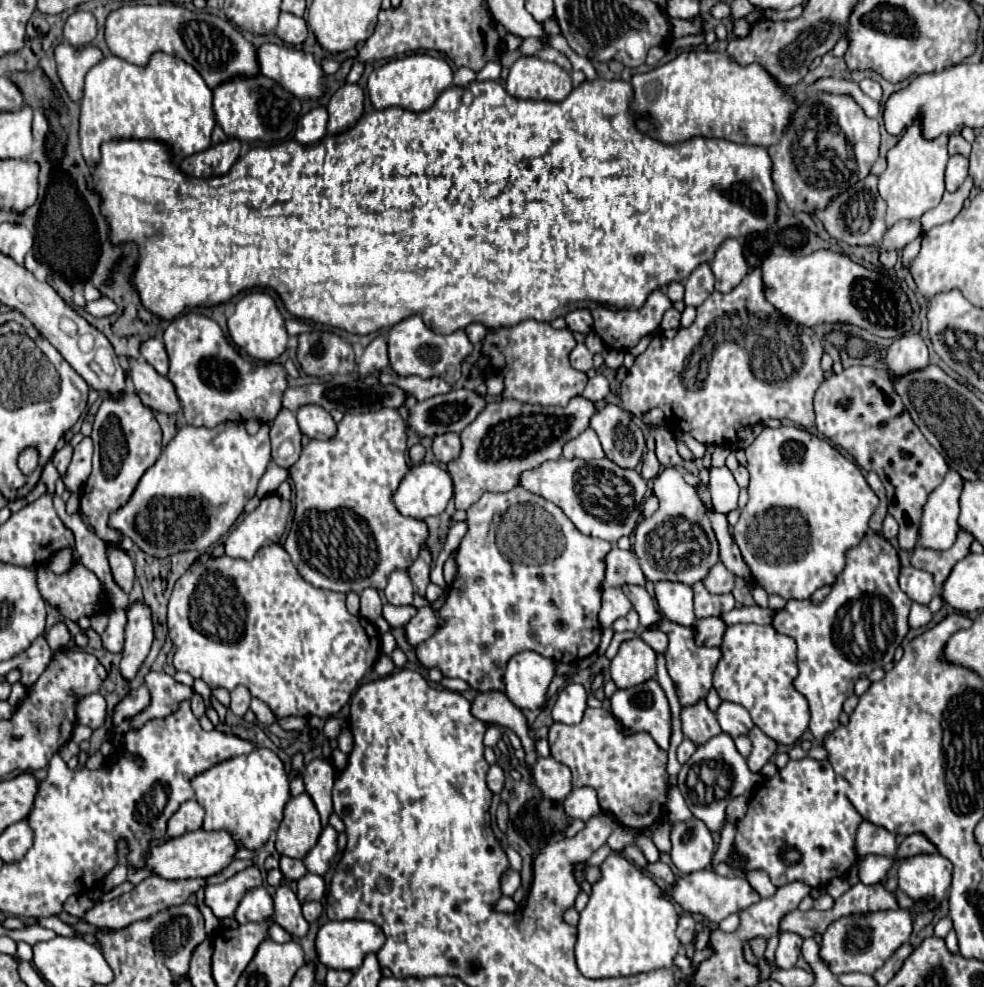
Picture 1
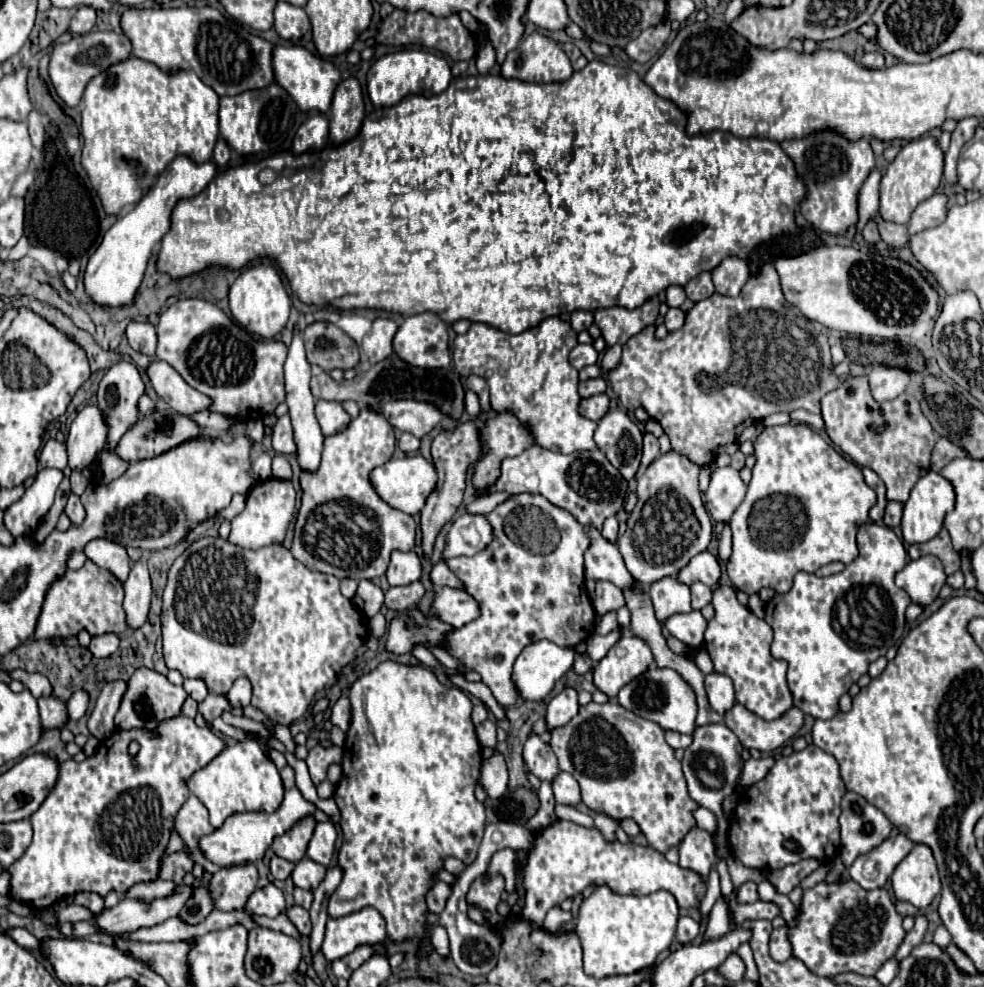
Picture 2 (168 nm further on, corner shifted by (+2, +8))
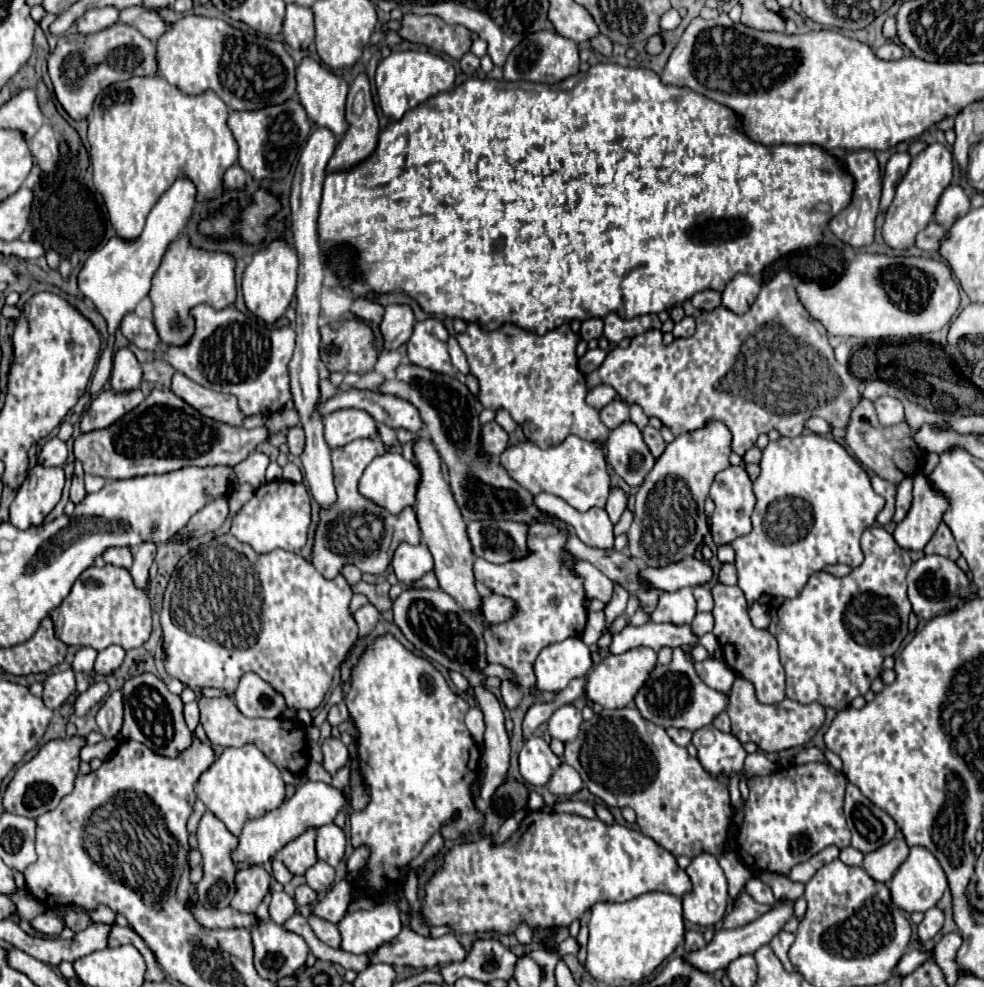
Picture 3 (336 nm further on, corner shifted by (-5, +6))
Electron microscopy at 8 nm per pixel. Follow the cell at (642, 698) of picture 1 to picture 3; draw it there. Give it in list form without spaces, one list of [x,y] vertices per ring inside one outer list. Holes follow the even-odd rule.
[[[682,649],[674,651],[674,657],[668,665],[656,665],[654,671],[650,673],[648,681],[644,687],[638,691],[634,699],[638,711],[642,713],[644,719],[668,729],[668,727],[682,727],[690,731],[698,731],[706,725],[712,723],[720,711],[726,709],[728,705],[728,695],[710,689],[694,671],[692,663],[686,659]]]

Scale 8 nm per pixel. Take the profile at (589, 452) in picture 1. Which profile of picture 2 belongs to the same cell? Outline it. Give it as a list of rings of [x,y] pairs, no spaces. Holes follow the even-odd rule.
[[[547,317],[537,327],[531,327],[517,335],[505,333],[501,329],[493,329],[491,325],[485,325],[485,323],[473,323],[465,335],[455,337],[453,363],[455,363],[455,371],[463,377],[469,377],[469,375],[483,377],[491,387],[491,409],[495,413],[505,411],[505,409],[515,411],[515,415],[523,423],[531,425],[537,445],[541,445],[549,451],[573,453],[573,451],[597,447],[593,441],[597,423],[581,417],[577,411],[577,405],[581,401],[581,397],[577,393],[579,371],[573,369],[569,363],[569,351],[575,345],[577,345],[577,333],[571,329],[571,325],[567,321],[561,321],[559,317]]]

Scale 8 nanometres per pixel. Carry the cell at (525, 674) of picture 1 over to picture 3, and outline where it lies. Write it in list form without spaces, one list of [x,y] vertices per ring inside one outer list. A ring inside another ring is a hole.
[[[568,637],[546,647],[534,663],[538,689],[550,693],[564,689],[572,679],[584,677],[590,669],[592,653],[580,637]]]

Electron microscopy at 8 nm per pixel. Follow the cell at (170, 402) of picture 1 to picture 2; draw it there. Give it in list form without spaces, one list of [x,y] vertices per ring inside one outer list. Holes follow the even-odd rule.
[[[155,359],[147,367],[147,375],[149,375],[149,381],[151,381],[155,393],[163,401],[167,401],[167,405],[171,405],[177,413],[191,415],[191,413],[203,411],[211,405],[209,397],[205,397],[197,389],[189,387],[183,381],[183,377],[165,361]]]

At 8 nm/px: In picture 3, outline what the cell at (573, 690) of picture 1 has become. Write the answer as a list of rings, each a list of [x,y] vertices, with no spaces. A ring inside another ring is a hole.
[[[564,705],[554,711],[548,721],[548,733],[562,743],[570,743],[576,739],[582,725],[582,713],[574,705]]]

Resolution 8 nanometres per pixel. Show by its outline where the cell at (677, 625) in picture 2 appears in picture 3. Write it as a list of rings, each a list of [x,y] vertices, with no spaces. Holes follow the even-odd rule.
[[[648,621],[640,627],[634,627],[628,623],[620,633],[612,635],[606,655],[620,655],[620,653],[626,653],[636,647],[650,647],[654,651],[658,651],[662,647],[676,649],[676,647],[682,647],[686,643],[696,643],[696,641],[698,641],[698,637],[692,635],[690,625],[676,627],[670,623],[658,625],[658,623]]]

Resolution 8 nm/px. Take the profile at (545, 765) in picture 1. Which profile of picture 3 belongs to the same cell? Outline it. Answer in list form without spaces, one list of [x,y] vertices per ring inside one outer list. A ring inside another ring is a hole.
[[[532,735],[532,739],[524,743],[518,761],[524,781],[532,785],[546,785],[552,771],[560,765],[560,759],[550,751],[550,745],[538,735]]]

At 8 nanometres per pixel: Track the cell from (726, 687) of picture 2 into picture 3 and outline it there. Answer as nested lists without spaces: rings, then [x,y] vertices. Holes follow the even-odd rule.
[[[704,659],[700,663],[694,663],[694,669],[696,669],[698,677],[708,687],[712,687],[716,691],[722,691],[722,693],[730,693],[732,683],[734,683],[734,671],[724,661]]]

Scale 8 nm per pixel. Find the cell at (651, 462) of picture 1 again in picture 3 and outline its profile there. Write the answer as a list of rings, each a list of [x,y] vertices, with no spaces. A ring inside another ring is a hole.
[[[646,425],[646,427],[642,429],[642,435],[644,435],[644,441],[646,441],[648,449],[650,449],[652,455],[658,459],[658,457],[664,453],[664,447],[666,447],[660,431],[654,429],[654,427],[650,427],[650,425]]]

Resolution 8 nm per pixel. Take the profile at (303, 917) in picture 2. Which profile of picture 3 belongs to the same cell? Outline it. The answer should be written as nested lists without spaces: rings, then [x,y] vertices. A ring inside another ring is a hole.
[[[308,915],[308,921],[310,921],[310,925],[312,925],[312,929],[314,929],[314,933],[318,935],[320,941],[324,941],[326,945],[336,947],[336,949],[340,947],[340,931],[338,931],[336,925],[332,925],[328,921],[322,921],[314,915]]]

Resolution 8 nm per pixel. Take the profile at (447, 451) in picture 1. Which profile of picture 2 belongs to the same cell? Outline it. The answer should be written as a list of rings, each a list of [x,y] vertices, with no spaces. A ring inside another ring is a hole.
[[[473,421],[461,423],[453,431],[441,431],[433,439],[431,457],[433,457],[433,465],[437,469],[439,479],[437,479],[435,491],[429,495],[429,499],[425,503],[425,509],[421,511],[421,525],[423,525],[423,529],[421,529],[421,533],[423,533],[421,547],[423,547],[423,557],[425,559],[431,557],[437,535],[451,521],[453,513],[461,505],[461,501],[463,501],[463,489],[465,489],[465,473],[467,473],[469,465],[479,459],[479,455],[481,455],[481,449],[479,449],[479,427]]]

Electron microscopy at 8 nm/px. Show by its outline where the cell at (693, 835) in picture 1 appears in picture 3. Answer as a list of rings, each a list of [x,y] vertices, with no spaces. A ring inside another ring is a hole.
[[[702,853],[692,859],[686,869],[692,891],[682,895],[684,919],[696,925],[716,925],[726,915],[728,887],[726,877],[718,865],[718,859],[710,853]]]

